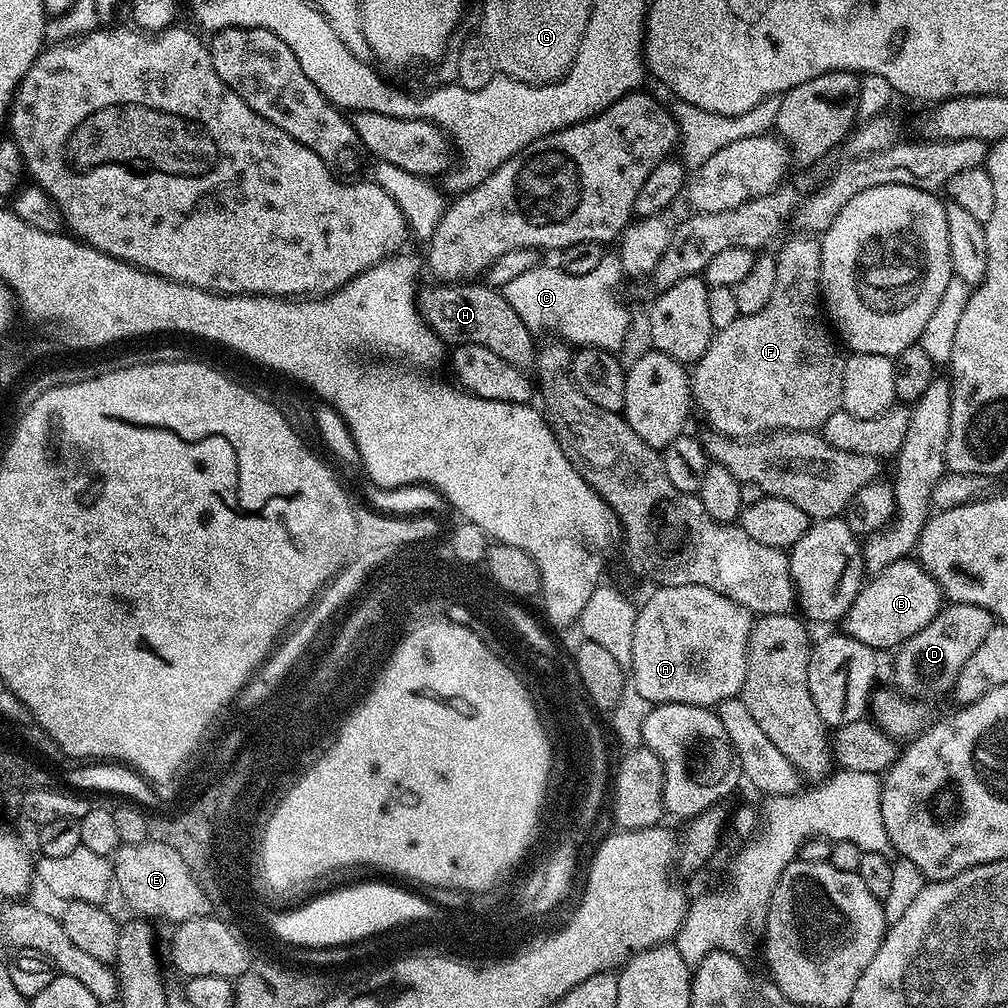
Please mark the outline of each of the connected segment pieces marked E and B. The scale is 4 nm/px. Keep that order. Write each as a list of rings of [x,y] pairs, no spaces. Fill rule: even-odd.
[[[160,840],[121,844],[111,863],[115,887],[120,887],[125,902],[136,911],[133,913],[141,917],[151,918],[153,921],[169,920],[169,925],[175,926],[190,918],[202,918],[212,912],[210,900],[194,878],[190,866],[182,862],[177,851]]]
[[[905,558],[890,562],[886,570],[875,573],[865,583],[844,616],[842,632],[871,648],[892,650],[918,634],[940,613],[941,607],[942,593],[936,579],[920,565],[919,559]]]

